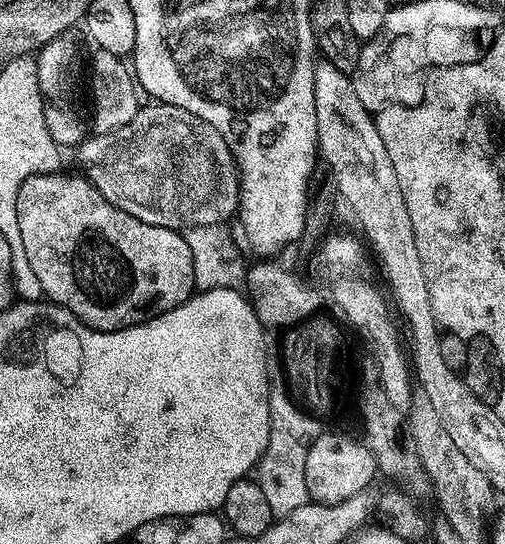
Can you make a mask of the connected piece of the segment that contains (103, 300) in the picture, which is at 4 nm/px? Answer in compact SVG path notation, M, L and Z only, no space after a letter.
M65 173L33 174L27 180L23 180L17 193L17 219L19 220L19 236L23 236L23 252L27 256L27 264L31 264L31 272L35 272L35 280L39 280L42 295L48 301L62 306L64 310L70 310L84 326L89 326L93 330L122 330L128 326L138 326L140 322L146 322L148 318L155 318L193 297L195 268L191 248L187 248L184 233L159 228L155 224L143 224L143 220L135 220L135 216L127 216L127 212L115 208L115 204L108 202L90 184L88 178L80 173L77 173L78 175Z

